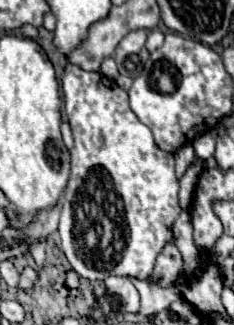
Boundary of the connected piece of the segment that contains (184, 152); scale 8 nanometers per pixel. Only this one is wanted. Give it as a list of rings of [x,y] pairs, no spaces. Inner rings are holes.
[[[188,144],[188,146],[182,146],[178,152],[176,152],[176,176],[178,178],[182,178],[184,176],[184,172],[186,172],[186,168],[194,162],[194,150],[192,150],[192,146]]]

